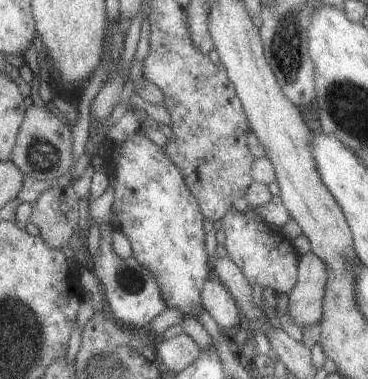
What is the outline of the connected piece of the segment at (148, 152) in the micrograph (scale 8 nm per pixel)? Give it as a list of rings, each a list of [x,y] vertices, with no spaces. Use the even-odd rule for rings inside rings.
[[[143,133],[127,135],[119,145],[109,143],[109,149],[101,157],[105,163],[105,173],[111,179],[113,187],[113,205],[111,211],[117,219],[117,229],[129,239],[133,257],[151,269],[157,277],[157,283],[163,291],[167,307],[179,309],[183,315],[195,315],[201,309],[201,287],[207,281],[207,263],[211,261],[205,253],[205,231],[203,231],[203,215],[193,193],[185,185],[185,177],[181,169],[167,157],[163,147],[157,147]]]

